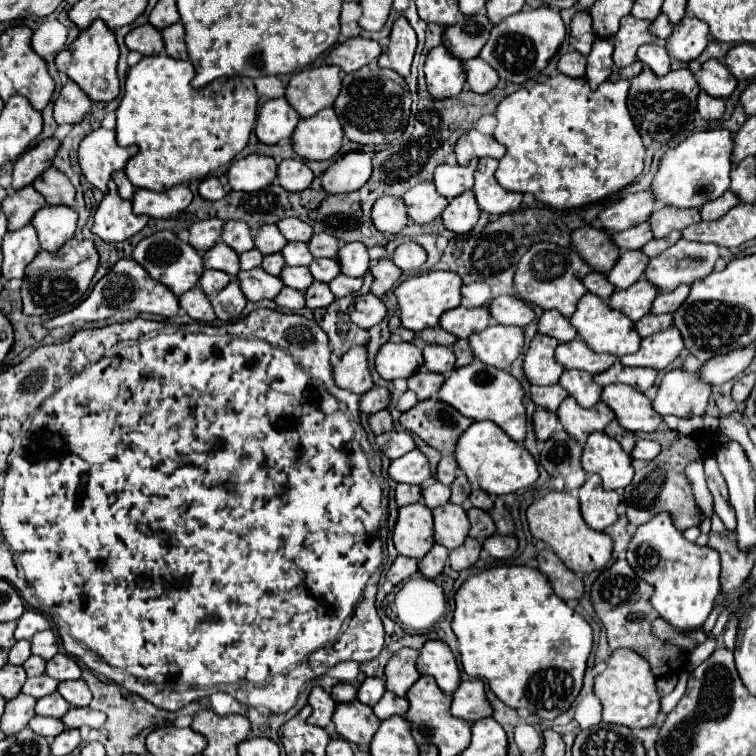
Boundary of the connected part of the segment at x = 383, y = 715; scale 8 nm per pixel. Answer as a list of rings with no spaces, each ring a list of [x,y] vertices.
[[[386,691],[384,693],[384,697],[374,705],[374,713],[376,713],[376,717],[378,719],[388,719],[388,717],[392,717],[392,715],[406,715],[406,711],[408,711],[408,701],[406,699],[402,699],[402,697],[396,697],[394,693],[390,693],[390,691]]]

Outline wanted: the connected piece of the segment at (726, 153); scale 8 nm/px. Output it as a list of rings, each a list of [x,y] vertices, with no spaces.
[[[728,129],[694,133],[674,149],[668,149],[652,183],[656,201],[674,207],[702,207],[704,203],[720,197],[730,187],[730,171],[734,167],[732,149],[734,137]]]

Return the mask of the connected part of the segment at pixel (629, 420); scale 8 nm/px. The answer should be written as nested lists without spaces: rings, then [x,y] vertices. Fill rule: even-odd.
[[[608,385],[604,387],[602,401],[616,413],[618,423],[628,431],[656,431],[662,417],[652,409],[652,401],[630,385]]]

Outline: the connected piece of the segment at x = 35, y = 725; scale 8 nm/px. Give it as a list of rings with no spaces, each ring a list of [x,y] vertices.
[[[40,715],[32,717],[30,723],[28,723],[28,727],[30,727],[34,733],[38,733],[38,735],[42,735],[42,737],[50,737],[50,739],[56,737],[56,735],[60,735],[60,733],[66,729],[60,719],[40,717]]]

